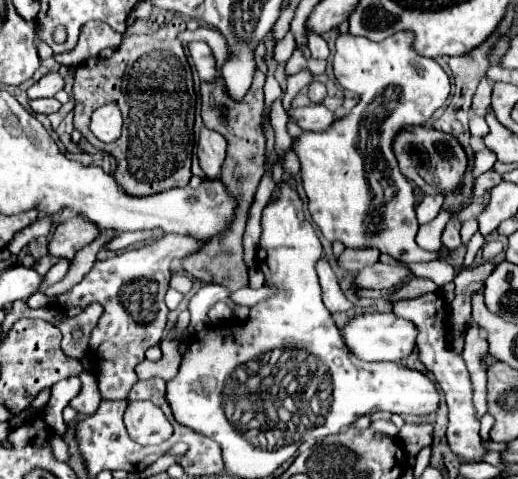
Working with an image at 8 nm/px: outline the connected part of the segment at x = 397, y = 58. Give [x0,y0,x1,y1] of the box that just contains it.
[294,32,450,264]

